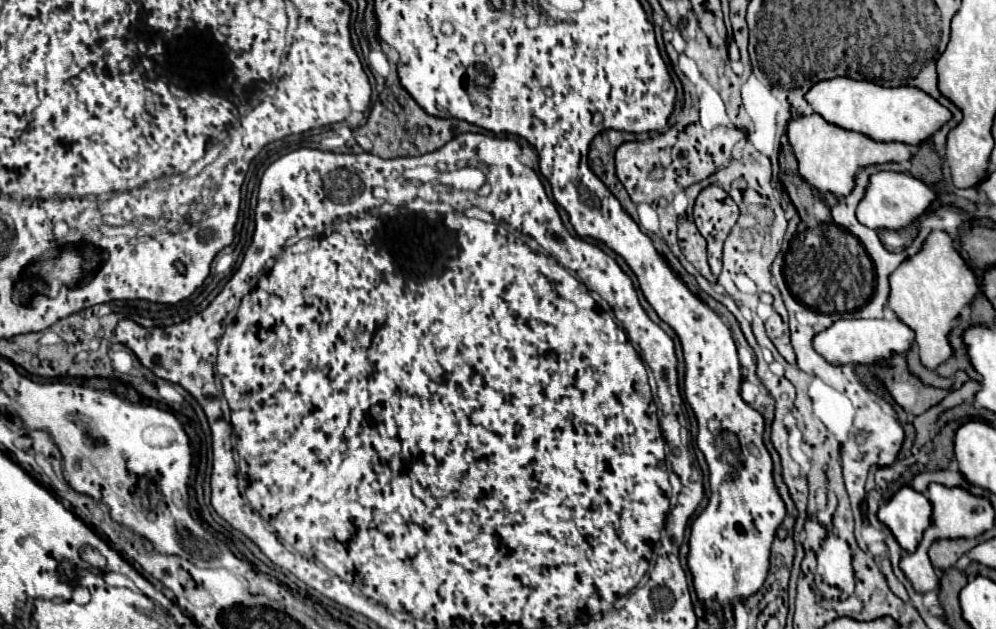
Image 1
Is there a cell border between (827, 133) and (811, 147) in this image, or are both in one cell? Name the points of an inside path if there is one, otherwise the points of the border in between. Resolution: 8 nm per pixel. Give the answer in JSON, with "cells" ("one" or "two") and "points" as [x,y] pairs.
{"cells":"one","points":[[818,139]]}

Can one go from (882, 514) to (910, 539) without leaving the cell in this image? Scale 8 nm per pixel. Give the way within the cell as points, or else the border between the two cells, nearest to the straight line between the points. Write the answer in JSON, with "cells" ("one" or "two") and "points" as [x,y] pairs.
{"cells":"one","points":[[895,527]]}

